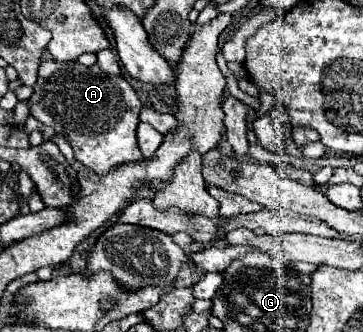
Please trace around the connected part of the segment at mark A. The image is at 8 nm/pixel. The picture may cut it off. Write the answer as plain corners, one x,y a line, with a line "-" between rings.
76,60
42,62
28,106
30,114
44,126
62,134
74,148
76,160
96,174
106,174
112,166
124,162
142,160
142,152
136,142
142,104
136,90
120,74
106,74
98,64
88,68

